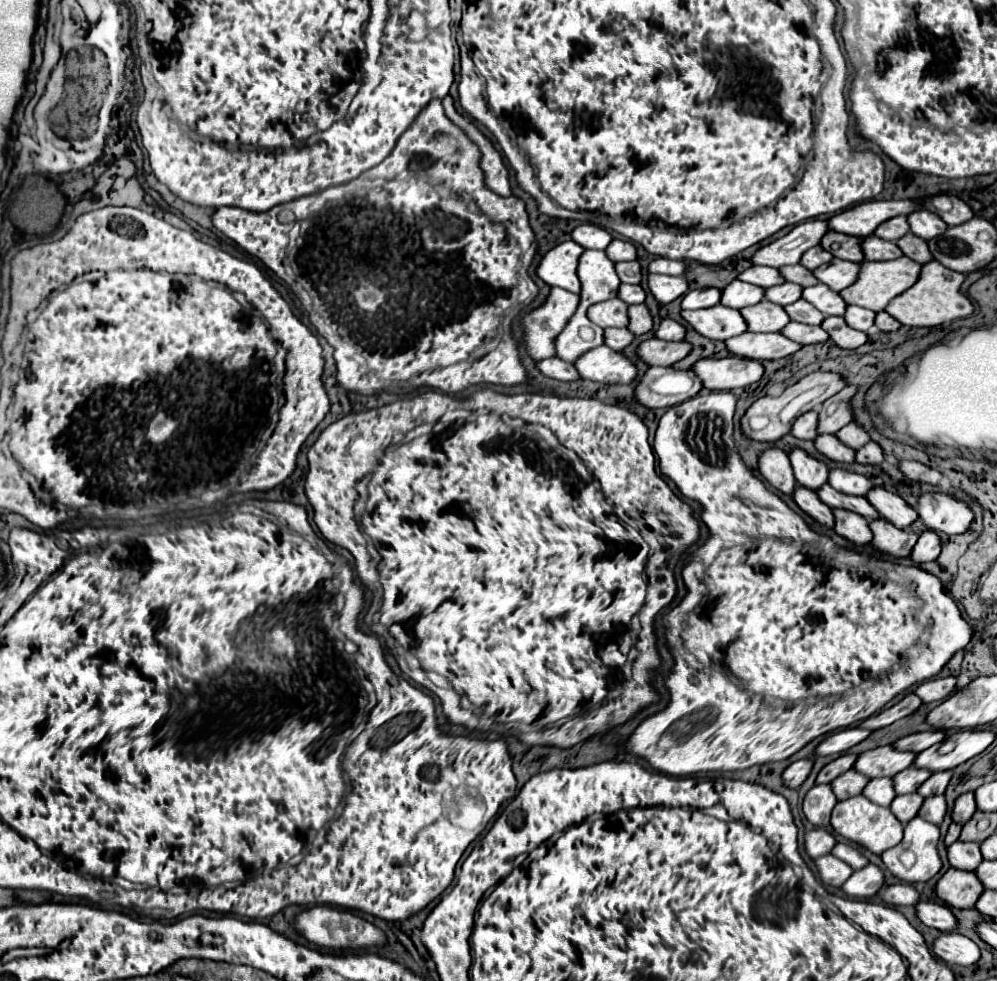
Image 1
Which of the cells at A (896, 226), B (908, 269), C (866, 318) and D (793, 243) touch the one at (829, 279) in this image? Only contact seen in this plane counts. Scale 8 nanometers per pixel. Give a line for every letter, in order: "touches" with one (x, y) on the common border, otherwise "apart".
A: apart
B: touches (854, 282)
C: apart
D: apart

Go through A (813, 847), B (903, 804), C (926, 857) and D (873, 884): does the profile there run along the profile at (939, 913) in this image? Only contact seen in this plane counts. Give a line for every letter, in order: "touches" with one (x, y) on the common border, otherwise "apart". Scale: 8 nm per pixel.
A: apart
B: apart
C: apart
D: apart

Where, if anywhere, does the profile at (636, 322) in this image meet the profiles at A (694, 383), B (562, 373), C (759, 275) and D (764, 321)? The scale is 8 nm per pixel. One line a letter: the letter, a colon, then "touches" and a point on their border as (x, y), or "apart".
A: apart
B: apart
C: apart
D: apart

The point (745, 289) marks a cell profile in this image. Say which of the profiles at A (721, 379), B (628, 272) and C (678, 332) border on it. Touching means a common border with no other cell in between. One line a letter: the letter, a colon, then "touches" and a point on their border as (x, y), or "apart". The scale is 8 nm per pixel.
A: apart
B: apart
C: apart

